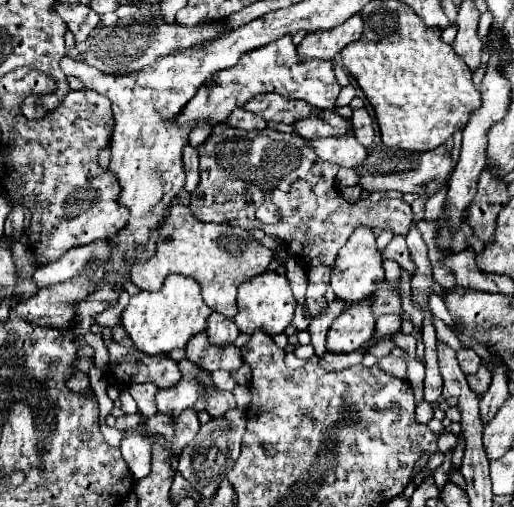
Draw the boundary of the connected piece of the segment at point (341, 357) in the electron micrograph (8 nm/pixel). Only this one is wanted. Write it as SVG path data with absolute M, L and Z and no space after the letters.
M370 338L366 344L362 344L358 350L354 350L354 352L350 352L350 354L326 354L326 356L322 356L320 366L322 366L324 370L340 370L340 368L348 368L348 366L354 366L354 364L360 364L362 358L364 358L364 354L366 354L374 344L378 344L378 342L380 342L378 338Z

